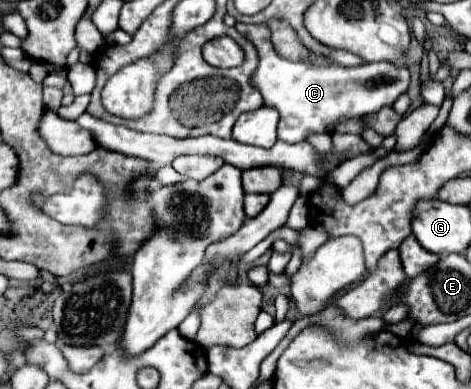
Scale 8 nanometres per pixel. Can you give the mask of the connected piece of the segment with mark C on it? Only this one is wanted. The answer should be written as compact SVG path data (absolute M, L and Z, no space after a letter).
M237 22L235 28L243 36L251 38L251 42L259 48L259 68L255 70L251 84L255 84L255 88L263 94L265 106L277 108L281 116L277 138L287 144L305 140L307 132L331 134L343 120L379 112L379 108L391 106L409 86L409 74L381 74L377 62L345 68L339 64L313 66L307 62L283 60L275 52L269 40L269 28L265 24L255 26Z

